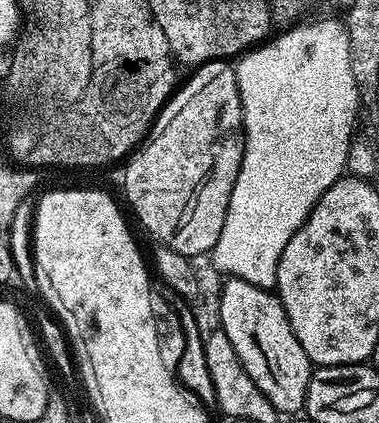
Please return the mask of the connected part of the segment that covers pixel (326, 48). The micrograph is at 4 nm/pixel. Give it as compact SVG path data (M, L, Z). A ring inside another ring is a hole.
M335 18L296 24L276 33L270 40L248 50L238 59L235 75L243 105L243 163L237 172L225 228L209 259L220 275L240 278L262 290L275 290L277 264L293 232L305 224L309 212L329 192L331 185L344 177L349 148L359 118L359 85L353 76L351 35Z

